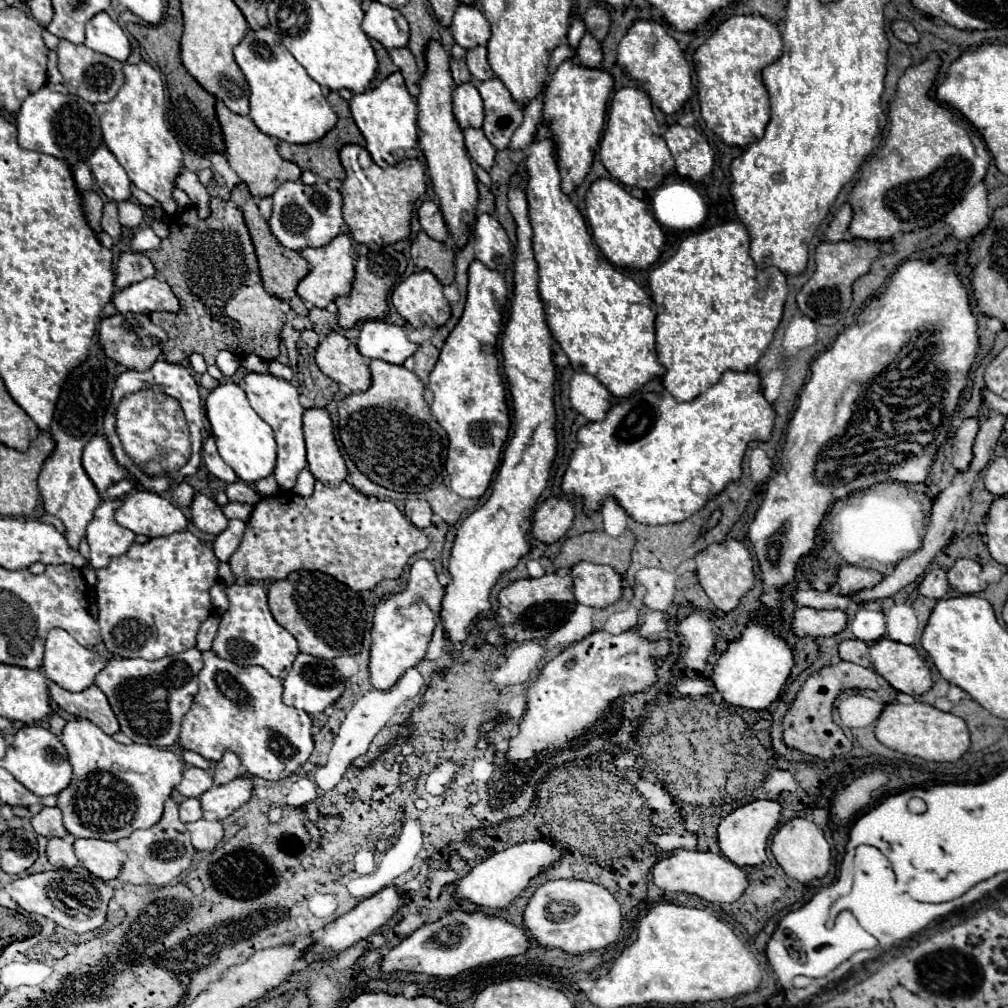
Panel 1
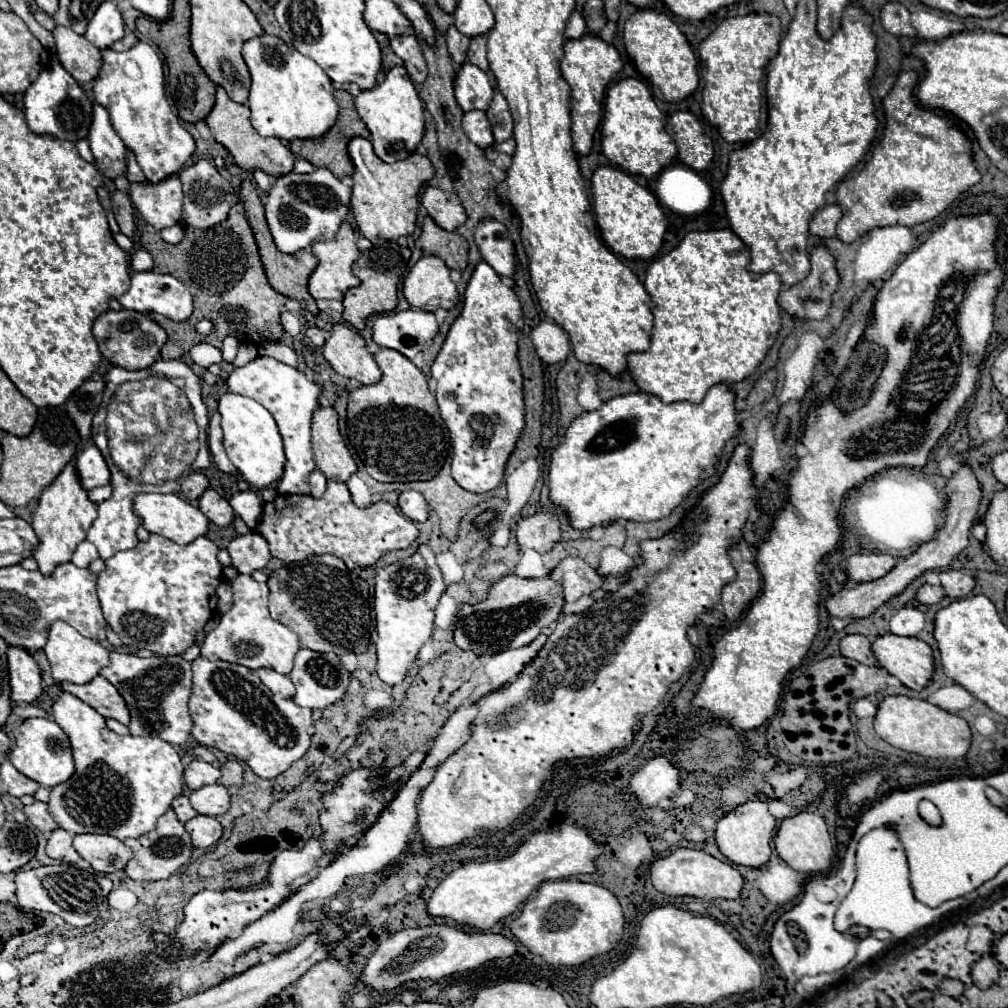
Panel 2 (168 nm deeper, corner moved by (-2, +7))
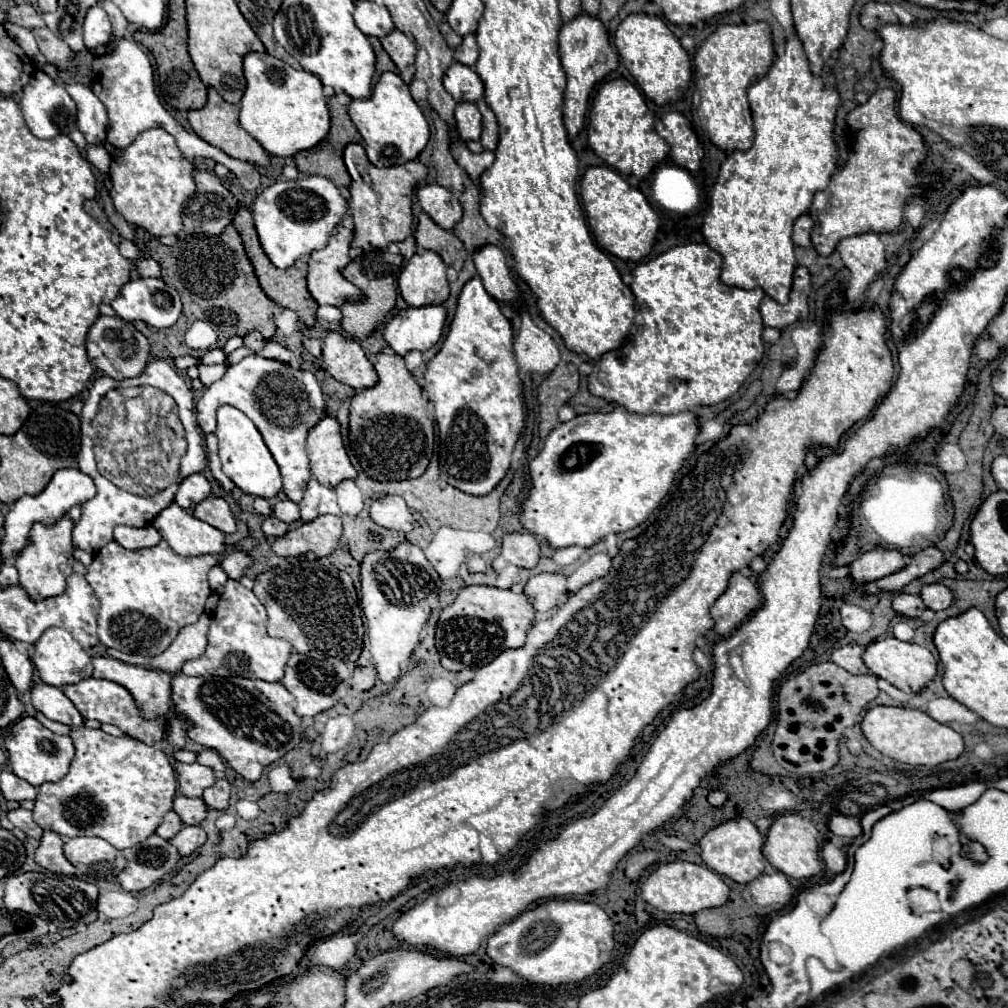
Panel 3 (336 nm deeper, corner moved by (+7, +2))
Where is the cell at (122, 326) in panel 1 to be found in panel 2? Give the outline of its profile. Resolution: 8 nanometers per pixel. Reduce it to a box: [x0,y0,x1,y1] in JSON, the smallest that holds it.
[94,310,166,370]

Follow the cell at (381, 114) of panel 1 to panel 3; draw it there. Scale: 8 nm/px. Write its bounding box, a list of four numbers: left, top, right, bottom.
[349,71,429,167]

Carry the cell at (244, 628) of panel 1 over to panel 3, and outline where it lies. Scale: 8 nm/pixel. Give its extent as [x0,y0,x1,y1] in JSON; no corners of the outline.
[183,579,291,681]

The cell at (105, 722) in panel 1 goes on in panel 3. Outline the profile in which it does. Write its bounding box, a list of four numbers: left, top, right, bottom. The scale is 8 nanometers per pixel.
[63,679,161,745]

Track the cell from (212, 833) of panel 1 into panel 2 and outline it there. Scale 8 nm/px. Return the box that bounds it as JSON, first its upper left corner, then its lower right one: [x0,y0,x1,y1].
[186,816,222,848]

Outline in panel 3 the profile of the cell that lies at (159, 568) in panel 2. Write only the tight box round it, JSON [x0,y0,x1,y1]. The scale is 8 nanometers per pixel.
[85,541,215,655]

